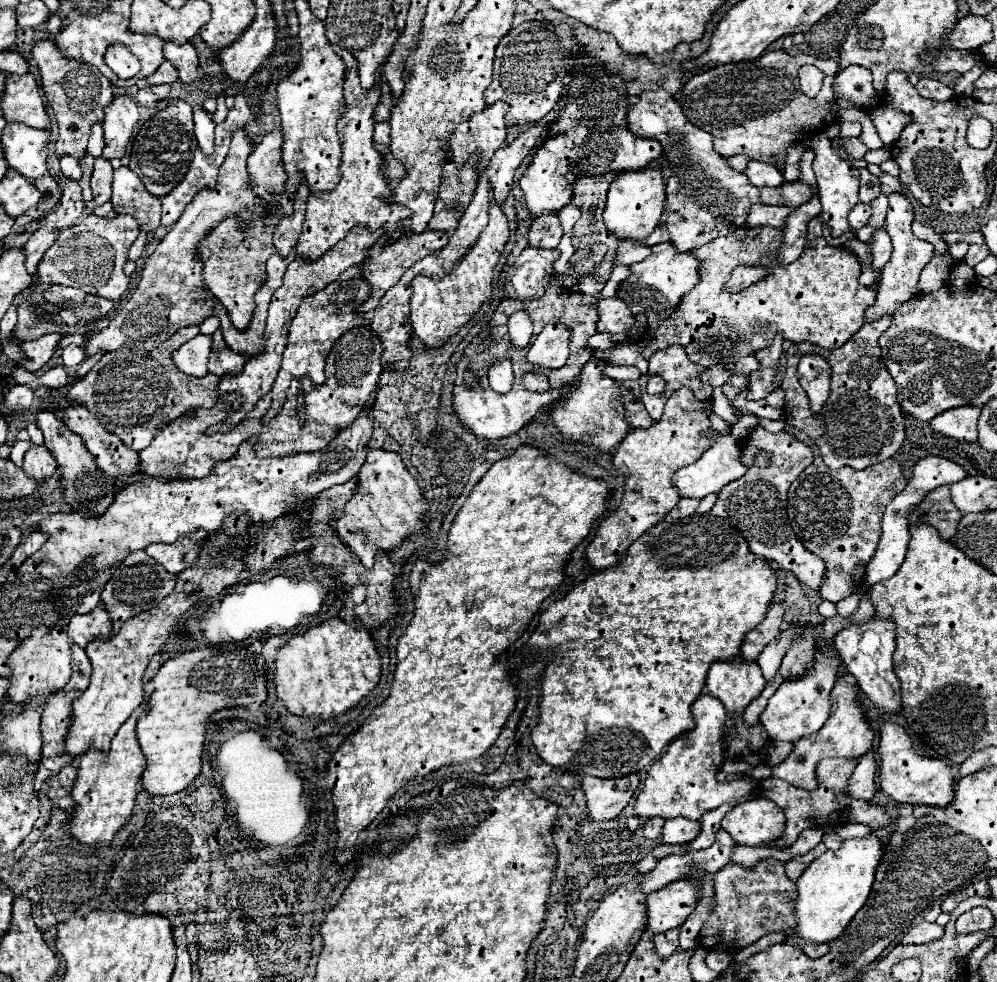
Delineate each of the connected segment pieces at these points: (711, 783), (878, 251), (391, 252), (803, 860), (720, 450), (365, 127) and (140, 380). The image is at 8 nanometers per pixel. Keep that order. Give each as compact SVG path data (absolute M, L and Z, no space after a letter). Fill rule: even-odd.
M700 694L692 704L694 730L678 736L670 742L664 756L656 760L644 780L640 794L634 800L634 812L640 820L648 820L652 816L664 818L688 818L700 820L700 816L720 804L740 804L756 796L754 790L724 790L716 780L716 774L726 758L726 750L722 744L722 732L726 722L726 708L714 696Z
M882 228L874 230L874 236L868 242L868 246L872 248L872 264L876 264L876 270L880 272L882 266L890 260L890 254L892 254L892 244L890 244L888 232L882 230Z
M424 230L422 234L402 236L402 238L398 238L396 242L390 242L390 244L382 246L376 256L366 256L360 266L364 268L364 280L368 280L368 284L372 284L372 296L368 296L368 300L358 306L355 312L363 314L374 310L374 308L378 306L380 298L384 296L384 292L386 292L388 288L392 288L392 286L400 280L400 276L402 276L410 266L414 266L418 260L422 260L422 258L428 256L430 252L440 250L442 246L446 246L446 242L448 242L448 234L446 234L446 232Z
M820 842L814 850L810 850L808 854L804 854L804 856L798 856L798 858L792 858L790 862L786 862L786 874L788 874L788 878L790 880L798 880L798 876L808 868L808 864L812 862L812 860L816 860L820 854L824 854L826 852L826 846Z
M708 430L704 432L704 438L706 440L712 440L710 448L706 448L702 452L702 456L690 464L690 466L684 466L680 468L674 476L672 476L672 486L680 492L680 496L686 496L686 498L704 498L712 492L720 492L722 486L726 486L728 482L744 476L746 472L746 466L740 462L740 446L738 446L738 440L730 434L720 434L716 430Z
M356 68L350 70L344 82L344 102L346 110L338 120L342 160L340 160L340 182L328 192L312 192L306 202L306 220L302 226L302 236L296 246L296 256L300 260L316 262L328 248L342 240L350 228L368 226L370 230L400 230L400 220L410 216L410 210L400 204L388 204L382 198L390 196L392 190L380 170L382 156L372 142L372 110L378 104L380 88L364 90L360 86Z
M196 326L180 328L152 352L130 348L106 352L84 378L70 386L66 394L68 402L84 404L88 412L92 412L100 424L104 424L108 432L116 434L130 450L144 450L156 432L168 426L168 422L194 408L212 408L218 400L220 378L216 374L206 374L204 378L188 376L172 362L172 352L198 332L200 330Z

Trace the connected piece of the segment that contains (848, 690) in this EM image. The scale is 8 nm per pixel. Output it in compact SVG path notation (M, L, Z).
M846 674L842 680L836 682L832 696L830 696L830 704L832 704L832 708L830 708L828 722L814 736L800 738L794 742L794 750L790 752L790 756L772 768L774 778L786 780L794 787L814 790L816 788L812 788L812 776L816 774L816 766L820 760L824 760L824 758L858 760L866 752L870 752L870 748L864 748L864 744L872 744L874 732L868 728L864 714L860 710L860 704L856 702L856 679L852 675Z

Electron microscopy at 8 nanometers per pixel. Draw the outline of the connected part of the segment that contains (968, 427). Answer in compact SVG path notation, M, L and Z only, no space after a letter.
M964 406L964 408L954 408L948 412L942 412L930 422L930 428L938 434L944 434L954 440L964 440L964 442L976 442L978 432L976 432L976 422L980 416L980 408L976 406Z

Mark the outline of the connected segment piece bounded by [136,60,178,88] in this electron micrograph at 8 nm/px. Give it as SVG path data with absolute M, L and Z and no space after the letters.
M164 60L160 64L160 68L152 74L152 76L146 76L146 78L140 78L136 80L136 86L138 88L146 88L146 86L152 86L152 84L170 84L178 78L178 72L176 68L170 64L170 60Z

